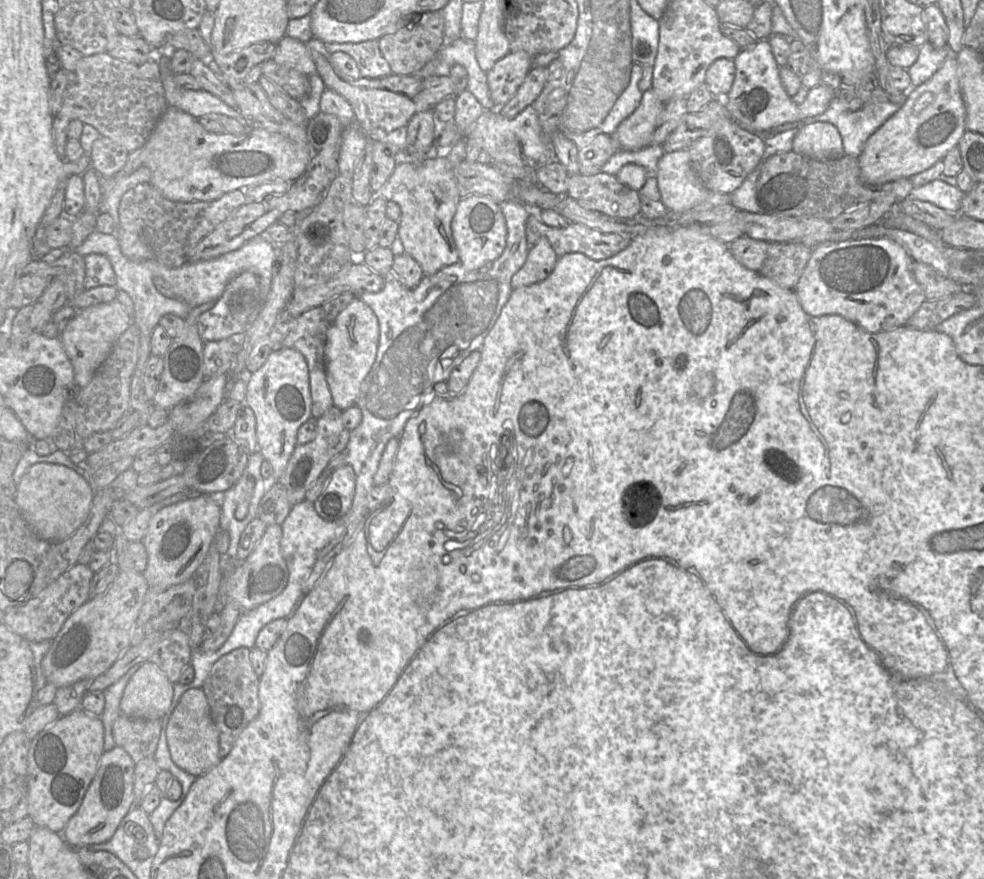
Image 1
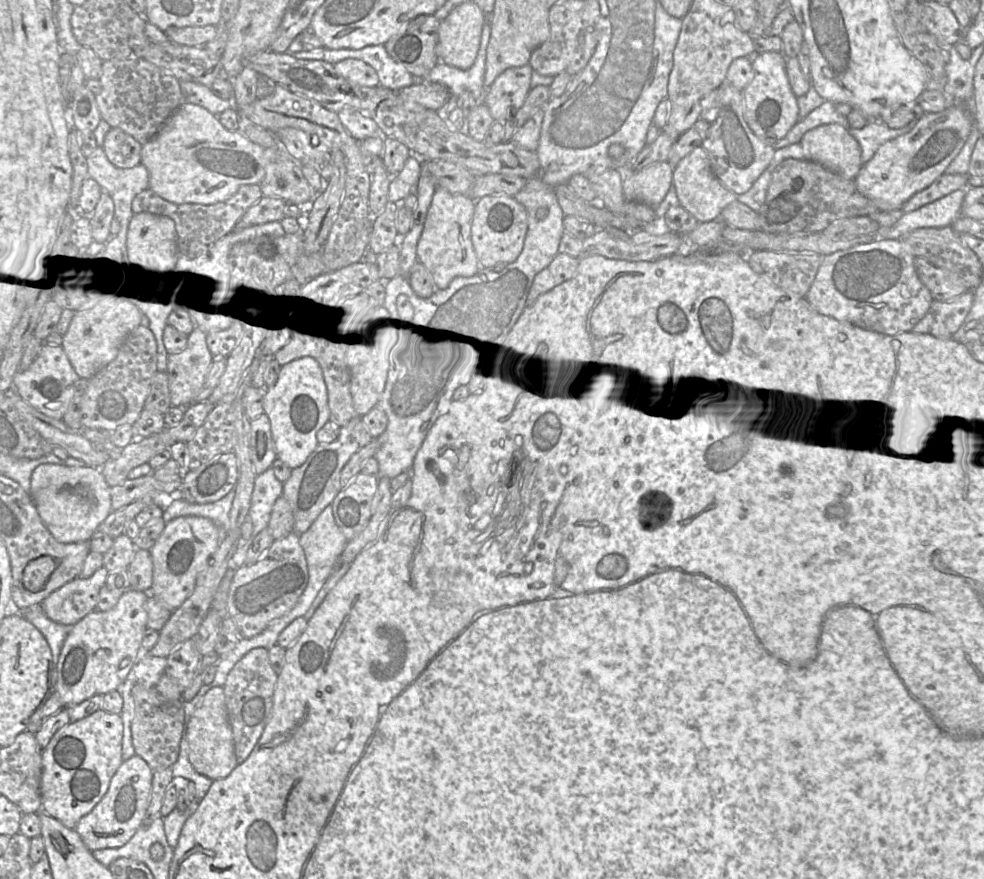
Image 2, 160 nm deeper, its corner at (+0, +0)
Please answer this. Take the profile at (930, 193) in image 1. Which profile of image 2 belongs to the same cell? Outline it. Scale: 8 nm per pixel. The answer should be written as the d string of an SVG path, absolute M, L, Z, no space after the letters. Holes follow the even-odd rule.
M956 190L917 210L904 213L890 228L879 228L876 240L903 240L910 232L920 228L949 227L962 215L966 190Z

